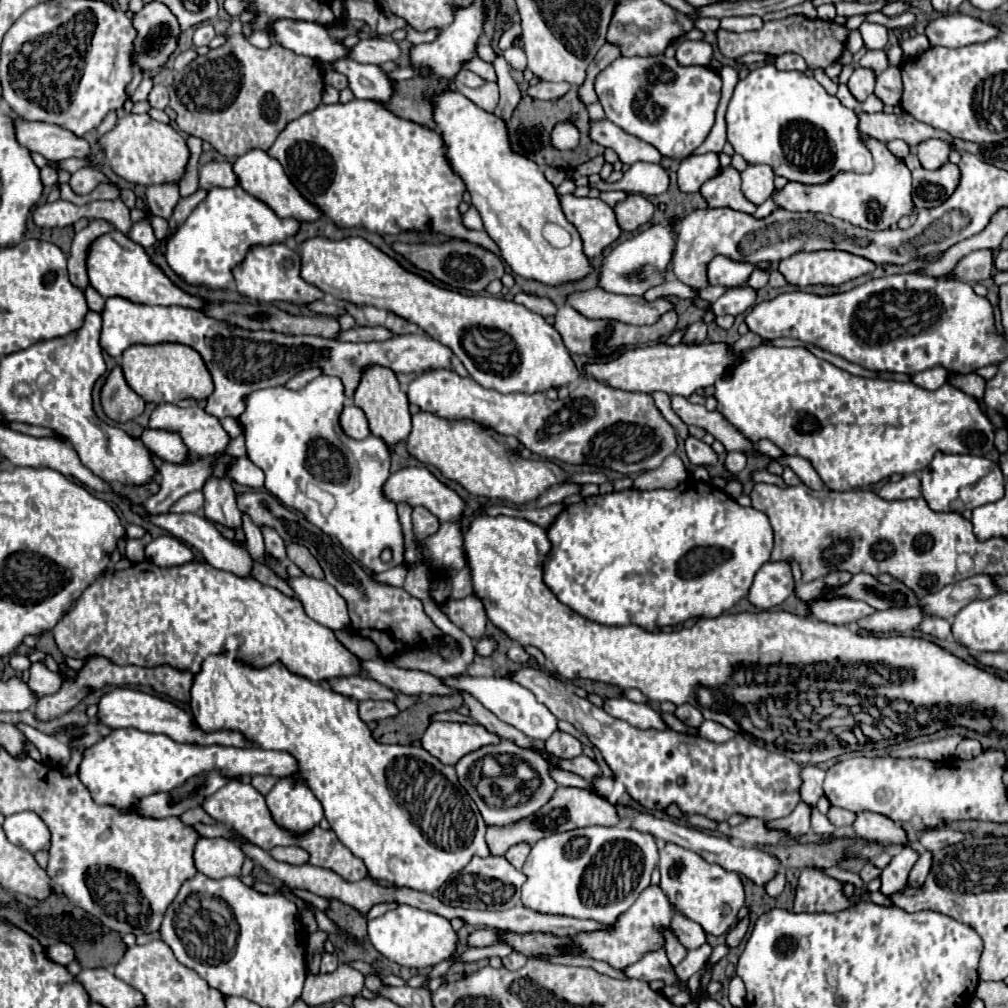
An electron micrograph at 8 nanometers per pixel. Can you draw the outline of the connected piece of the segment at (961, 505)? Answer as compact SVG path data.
M937 453L933 463L929 463L921 473L921 487L923 497L933 511L955 511L963 513L965 509L975 509L985 503L993 503L1003 497L1005 477L997 463L989 461L987 457L977 455L951 455L951 453Z

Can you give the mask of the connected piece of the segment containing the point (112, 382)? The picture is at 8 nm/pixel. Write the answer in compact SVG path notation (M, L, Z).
M115 367L103 389L101 389L101 403L109 419L125 423L133 417L139 417L145 409L145 401L127 385L121 367Z

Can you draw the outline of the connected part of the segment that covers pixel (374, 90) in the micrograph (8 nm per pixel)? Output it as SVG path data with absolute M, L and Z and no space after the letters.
M341 59L333 65L325 65L325 69L335 69L349 79L349 87L357 99L375 99L375 101L391 101L395 93L395 81L377 67L377 65L363 65L353 59Z

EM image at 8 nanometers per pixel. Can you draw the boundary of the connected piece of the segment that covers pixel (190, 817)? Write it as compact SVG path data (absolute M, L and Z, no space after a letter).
M197 807L197 809L189 809L189 813L183 813L181 815L181 821L189 823L189 825L195 825L195 823L205 823L205 825L215 825L217 821L213 817L209 817L205 813L203 807Z

